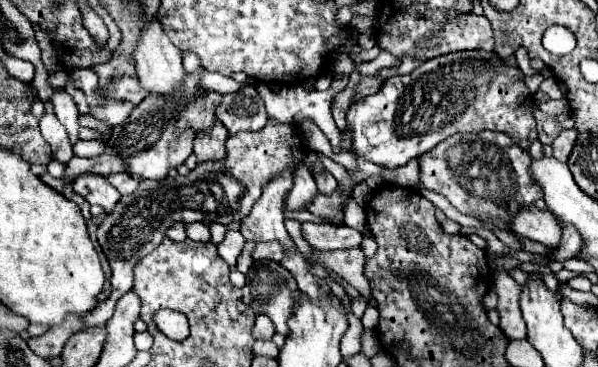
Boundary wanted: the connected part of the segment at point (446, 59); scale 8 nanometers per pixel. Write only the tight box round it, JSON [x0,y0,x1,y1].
[347,51,537,169]

